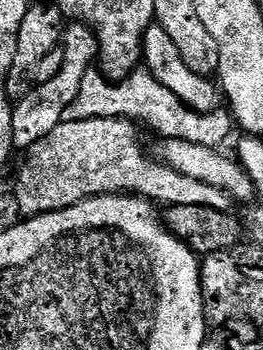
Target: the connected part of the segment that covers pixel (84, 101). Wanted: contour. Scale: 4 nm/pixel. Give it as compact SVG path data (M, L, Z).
M91 69L83 77L80 91L71 105L63 111L62 122L87 119L142 119L147 126L161 134L162 140L182 139L204 147L224 148L229 134L235 131L235 120L228 110L196 111L167 89L147 69L131 72L120 82L105 78L100 70Z

